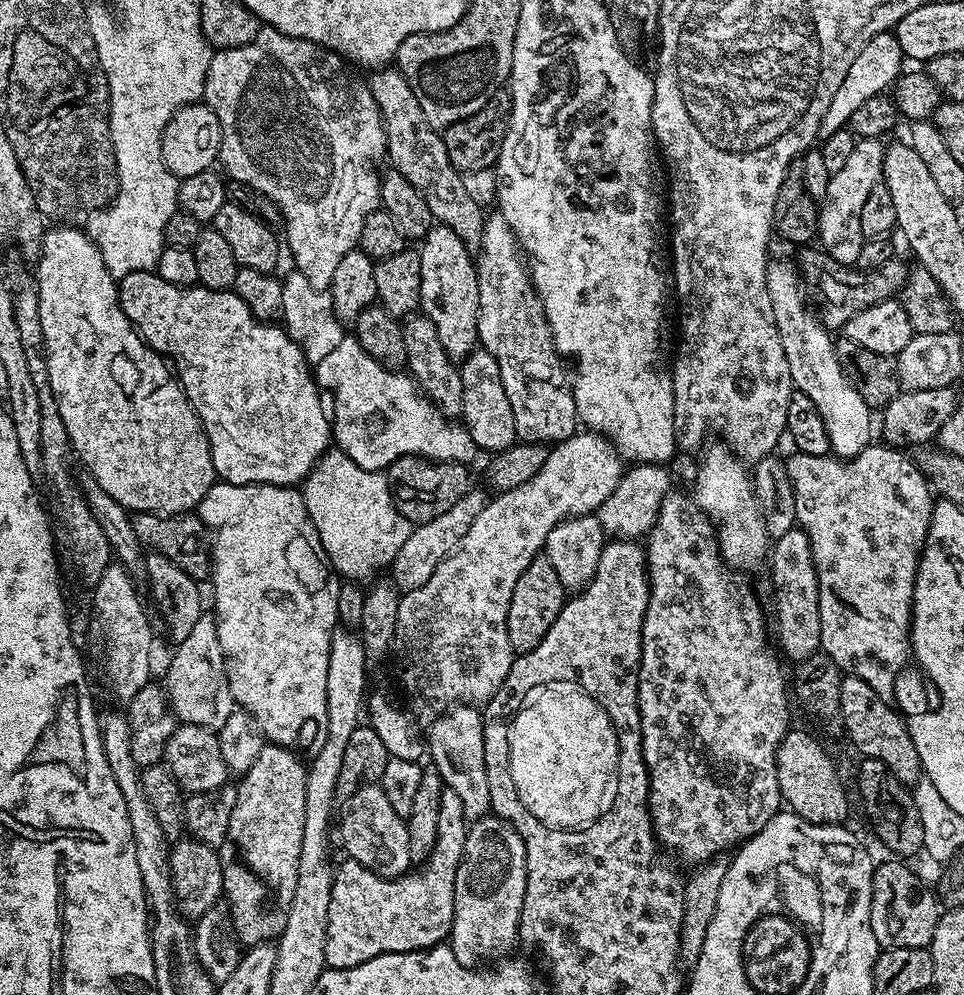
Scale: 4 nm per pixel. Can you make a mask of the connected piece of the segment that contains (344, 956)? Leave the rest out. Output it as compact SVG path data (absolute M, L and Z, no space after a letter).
M445 788L442 794L442 814L438 814L438 838L434 842L432 852L428 855L427 860L423 861L421 872L412 870L404 876L406 886L404 888L404 936L408 936L408 940L400 940L400 884L393 884L390 878L377 876L375 872L364 868L356 860L344 858L341 864L335 869L332 877L332 889L330 890L330 914L328 915L328 925L326 926L326 950L324 951L324 962L328 968L353 968L362 962L366 962L375 956L382 954L390 954L391 952L418 952L421 948L432 948L435 944L445 943L449 939L452 923L454 922L454 874L458 870L458 862L462 860L462 850L466 846L466 834L468 833L469 819L464 812L462 806L462 798L458 798L458 794L454 794L454 790Z

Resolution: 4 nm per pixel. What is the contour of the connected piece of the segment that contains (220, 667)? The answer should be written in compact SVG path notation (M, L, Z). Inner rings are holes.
M201 614L198 622L190 629L190 634L175 645L168 673L162 679L162 687L168 695L168 705L177 721L218 730L226 723L226 718L234 711L234 701L230 694L230 682L224 669L222 646L218 642L216 617Z

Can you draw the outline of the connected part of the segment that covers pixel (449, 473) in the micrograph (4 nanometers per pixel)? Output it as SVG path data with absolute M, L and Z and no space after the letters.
M399 456L386 470L388 485L400 511L413 526L425 524L438 514L446 514L470 490L469 469L446 460L425 460L419 456Z

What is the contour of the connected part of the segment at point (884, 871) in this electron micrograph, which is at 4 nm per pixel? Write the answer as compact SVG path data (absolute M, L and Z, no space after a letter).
M888 858L885 864L877 863L872 870L870 926L881 949L928 948L942 915L937 893L933 889L931 892L904 864L907 863L903 859Z

